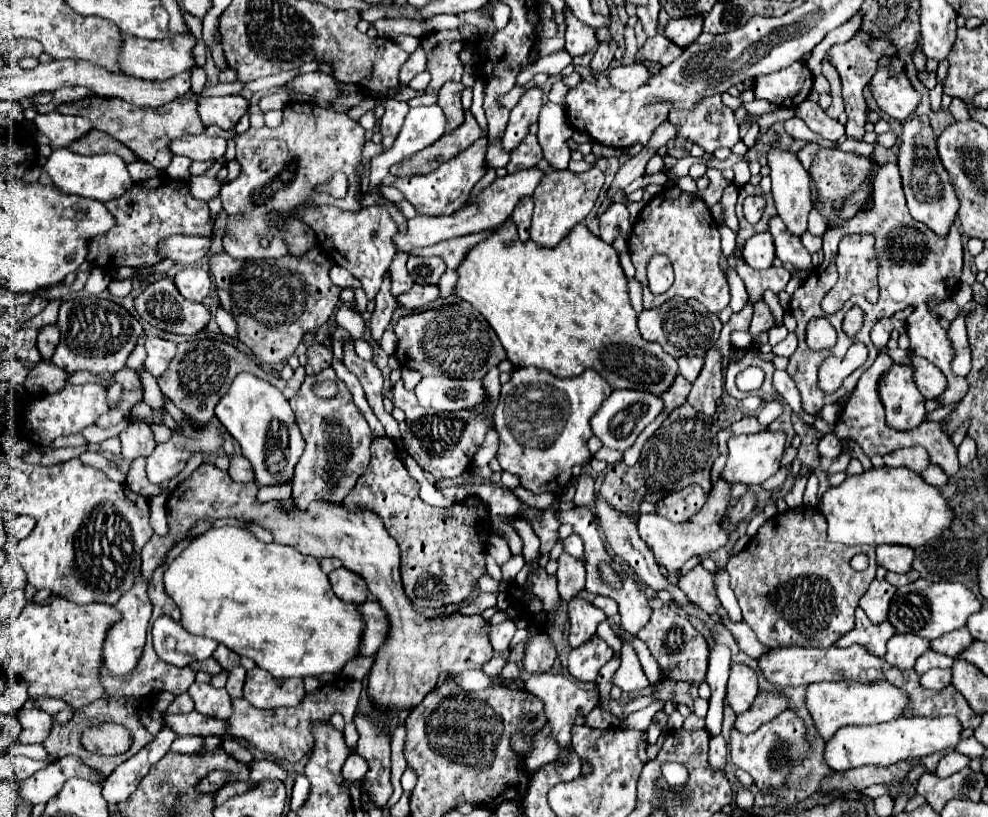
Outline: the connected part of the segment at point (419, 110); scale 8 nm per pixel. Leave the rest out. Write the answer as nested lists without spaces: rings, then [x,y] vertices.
[[[439,105],[415,107],[407,113],[403,129],[393,147],[371,159],[371,169],[377,175],[387,175],[389,167],[433,145],[445,133],[445,115]]]

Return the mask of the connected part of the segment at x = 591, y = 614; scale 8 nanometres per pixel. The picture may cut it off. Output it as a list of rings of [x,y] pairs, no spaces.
[[[573,597],[573,601],[567,601],[567,615],[571,621],[571,631],[569,631],[571,647],[577,647],[583,641],[591,639],[595,635],[597,625],[607,619],[607,615],[599,607],[581,597]]]

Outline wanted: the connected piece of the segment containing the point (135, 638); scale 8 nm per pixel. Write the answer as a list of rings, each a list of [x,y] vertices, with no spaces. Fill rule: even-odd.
[[[139,575],[133,589],[129,589],[127,593],[121,595],[119,603],[115,605],[117,611],[121,611],[121,621],[117,621],[105,639],[105,647],[103,647],[103,657],[105,657],[105,665],[109,669],[109,673],[113,677],[123,677],[125,673],[131,673],[137,667],[137,661],[143,655],[143,647],[145,647],[145,633],[147,633],[147,625],[151,619],[151,599],[147,595],[147,583],[143,581],[143,577]]]

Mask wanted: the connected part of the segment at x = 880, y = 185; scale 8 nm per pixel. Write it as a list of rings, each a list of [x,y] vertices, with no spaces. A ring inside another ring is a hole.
[[[887,163],[879,169],[877,179],[875,179],[875,191],[873,191],[873,209],[869,209],[867,213],[857,213],[857,217],[843,222],[841,227],[837,229],[829,229],[823,236],[822,250],[825,251],[825,261],[823,261],[823,269],[815,269],[813,273],[809,273],[809,277],[805,279],[805,283],[793,293],[791,297],[791,313],[797,319],[797,339],[799,339],[799,347],[793,353],[787,373],[793,377],[793,381],[797,383],[797,389],[801,391],[803,397],[803,407],[807,413],[815,415],[823,405],[827,403],[837,403],[839,397],[847,395],[849,391],[853,391],[857,379],[861,377],[861,373],[865,369],[869,369],[877,357],[877,349],[873,347],[873,343],[869,341],[869,331],[871,327],[883,317],[891,317],[893,313],[901,311],[901,309],[909,309],[909,317],[907,317],[907,334],[911,339],[911,353],[917,353],[925,359],[929,359],[933,365],[937,365],[941,369],[941,373],[947,377],[947,389],[945,393],[941,393],[941,397],[937,397],[939,405],[951,405],[957,403],[965,397],[967,393],[967,381],[963,377],[955,377],[951,373],[951,359],[953,359],[953,349],[951,343],[947,339],[945,329],[941,329],[937,325],[937,317],[933,317],[927,311],[927,299],[929,295],[935,295],[937,299],[949,299],[953,295],[955,285],[959,283],[961,277],[961,269],[963,269],[963,245],[961,245],[961,233],[957,229],[957,225],[951,225],[949,233],[945,237],[937,237],[937,233],[929,233],[929,229],[925,229],[925,225],[915,223],[909,217],[907,205],[905,205],[905,197],[903,197],[903,189],[901,189],[901,177],[897,171],[895,163]],[[853,233],[871,233],[877,239],[877,263],[879,263],[879,287],[881,287],[881,295],[879,301],[875,305],[871,305],[869,301],[865,303],[857,303],[867,319],[863,323],[863,329],[859,331],[859,335],[855,335],[853,339],[847,337],[841,329],[841,321],[847,313],[847,309],[853,303],[845,303],[843,309],[839,309],[833,315],[827,315],[821,309],[821,299],[835,287],[837,283],[837,267],[835,267],[835,257],[837,257],[837,245],[839,241],[846,235],[853,235]],[[813,317],[827,317],[833,327],[837,329],[837,345],[829,351],[811,351],[805,345],[805,327],[807,321]],[[855,341],[863,341],[869,349],[869,359],[855,369],[845,381],[843,385],[837,389],[837,393],[823,393],[823,389],[817,385],[817,373],[819,373],[819,365],[825,361],[827,355],[845,355],[847,349],[855,343]]]

